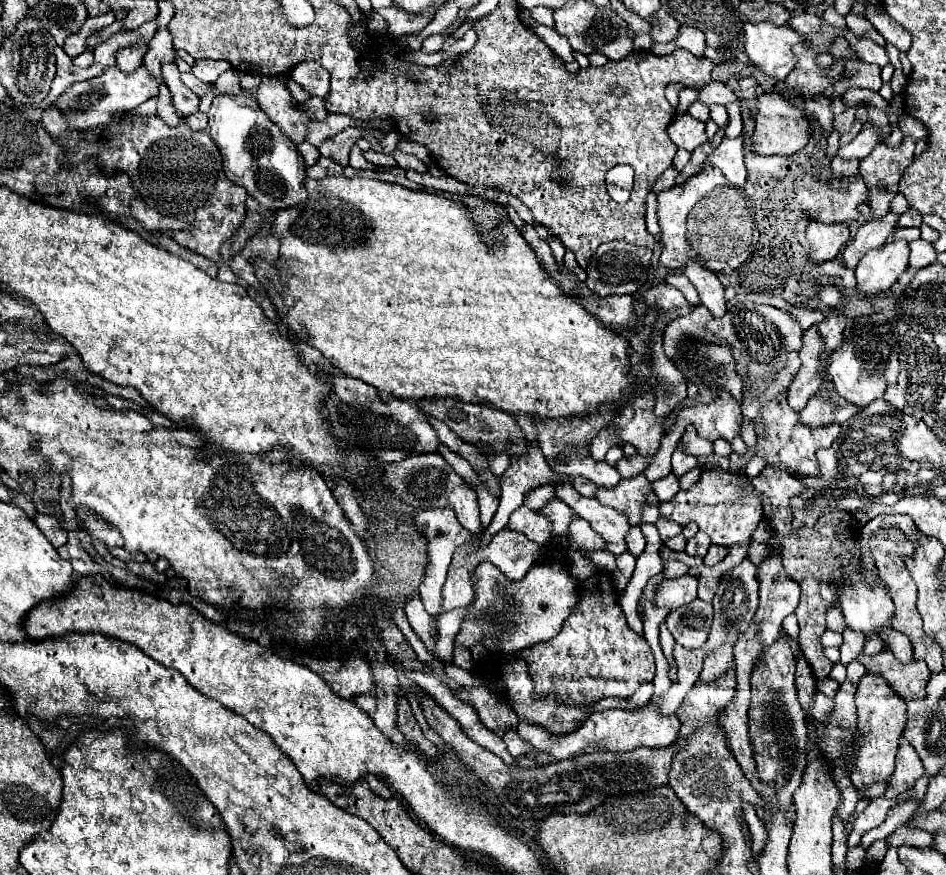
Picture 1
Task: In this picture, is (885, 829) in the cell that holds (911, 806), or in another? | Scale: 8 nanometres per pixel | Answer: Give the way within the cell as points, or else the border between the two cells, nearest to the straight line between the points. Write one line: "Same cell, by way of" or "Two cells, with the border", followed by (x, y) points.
Same cell, by way of (897, 817)

